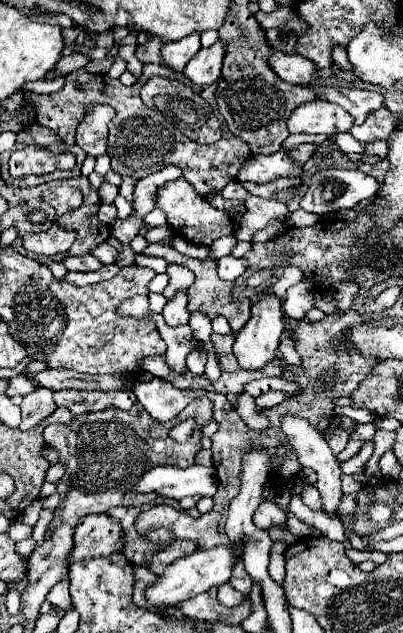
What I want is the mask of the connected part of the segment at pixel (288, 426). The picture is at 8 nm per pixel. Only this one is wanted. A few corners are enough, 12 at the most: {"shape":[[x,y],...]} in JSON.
{"shape":[[284,416],[298,462],[318,474],[322,512],[338,516],[340,464],[306,420]]}

